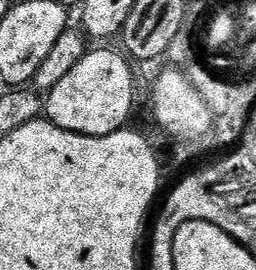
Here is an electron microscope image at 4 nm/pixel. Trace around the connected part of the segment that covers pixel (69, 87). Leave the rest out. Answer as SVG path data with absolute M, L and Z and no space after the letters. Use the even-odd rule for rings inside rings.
M108 47L96 48L58 82L58 87L46 94L47 120L66 131L87 137L110 135L125 128L132 113L132 100L136 97L129 58L123 52L104 49Z

